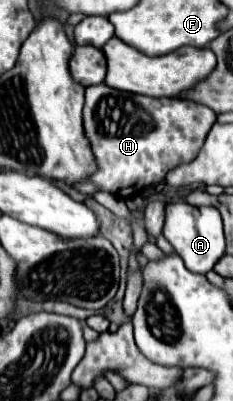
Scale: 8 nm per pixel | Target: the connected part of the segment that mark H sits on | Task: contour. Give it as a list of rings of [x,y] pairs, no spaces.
[[[105,83],[87,87],[83,125],[99,163],[99,171],[91,175],[89,181],[121,199],[161,183],[167,171],[195,159],[215,123],[215,117],[217,115],[209,107],[189,99],[133,95],[111,89]]]

